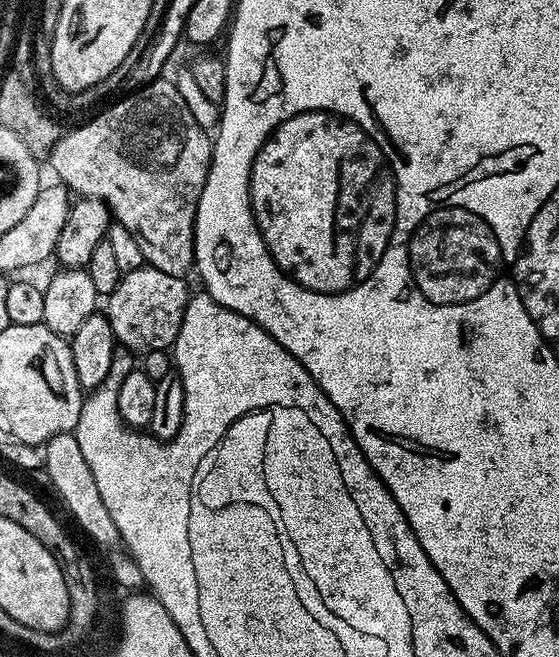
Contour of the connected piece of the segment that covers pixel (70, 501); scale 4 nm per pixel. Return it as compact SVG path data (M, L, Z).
M67 432L50 438L43 445L45 464L43 471L48 472L48 480L54 491L60 495L62 503L68 507L70 515L76 519L76 524L96 544L120 544L120 531L114 526L114 518L110 518L110 510L102 502L102 494L98 494L98 485L94 483L94 474L90 474L90 466L86 458L82 458L82 449L78 447L78 438Z

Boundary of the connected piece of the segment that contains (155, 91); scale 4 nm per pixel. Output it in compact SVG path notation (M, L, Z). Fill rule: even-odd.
M157 78L151 83L145 84L144 87L135 89L128 94L125 100L110 105L101 116L86 121L81 128L72 128L69 132L67 129L61 135L59 142L52 147L50 161L52 160L52 168L56 171L55 179L63 184L69 193L80 198L100 199L111 212L111 219L115 223L126 226L126 230L130 230L130 234L134 234L134 242L138 242L145 261L151 267L162 270L162 274L187 277L188 271L191 273L196 263L196 211L198 210L198 198L202 198L202 186L206 186L206 178L212 165L212 141L213 137L201 129L197 122L194 122L194 117L190 114L189 107L183 102L182 95L176 89L175 83L171 79Z

